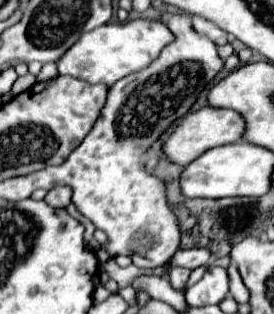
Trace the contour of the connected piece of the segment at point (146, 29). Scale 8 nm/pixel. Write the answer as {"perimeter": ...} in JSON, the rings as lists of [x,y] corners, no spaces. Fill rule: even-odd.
{"perimeter":[[[156,19],[146,21],[128,21],[128,23],[106,23],[104,27],[96,27],[96,31],[88,31],[82,35],[58,61],[58,73],[70,75],[74,79],[84,79],[86,83],[106,83],[108,87],[114,85],[118,79],[144,69],[158,57],[162,47],[172,41],[172,33],[168,27]]]}

